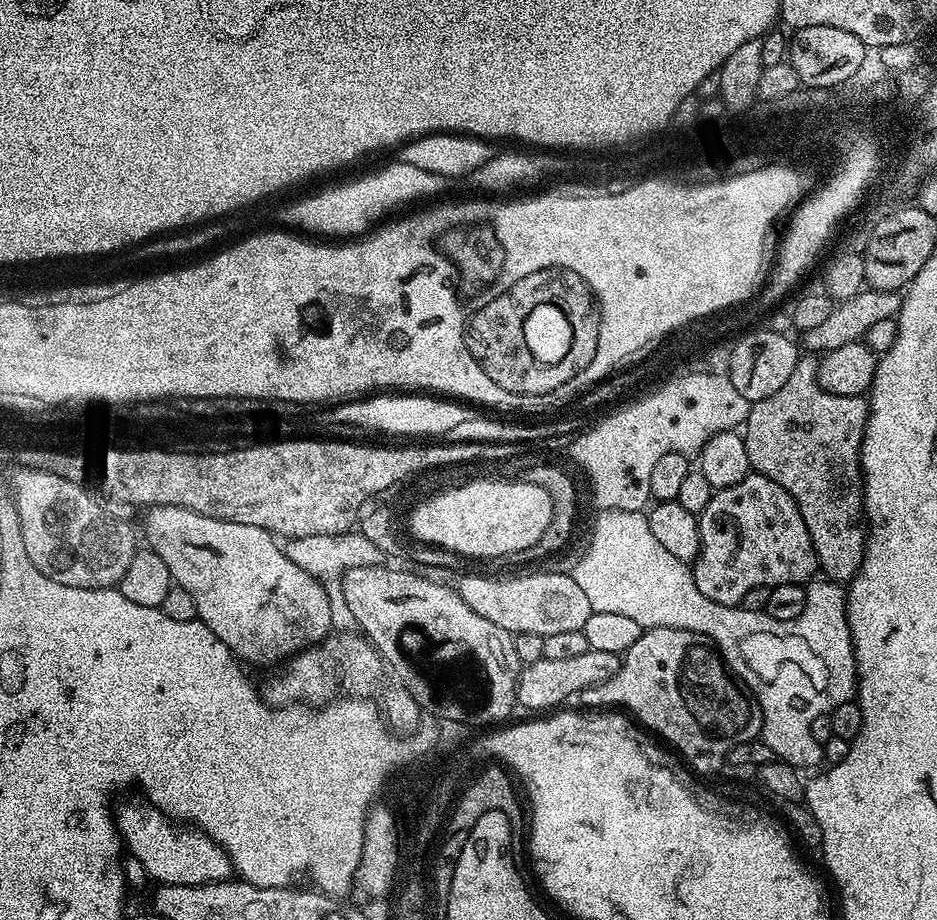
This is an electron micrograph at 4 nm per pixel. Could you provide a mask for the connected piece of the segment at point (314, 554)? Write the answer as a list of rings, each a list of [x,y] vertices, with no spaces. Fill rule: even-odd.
[[[349,530],[342,534],[318,534],[317,536],[293,536],[287,541],[286,551],[290,562],[302,566],[306,574],[310,574],[323,584],[326,594],[330,598],[330,610],[332,622],[337,629],[348,630],[353,627],[350,606],[346,606],[346,594],[342,592],[340,579],[346,574],[346,570],[358,566],[370,566],[381,563],[382,555],[378,547],[363,536],[359,530]]]

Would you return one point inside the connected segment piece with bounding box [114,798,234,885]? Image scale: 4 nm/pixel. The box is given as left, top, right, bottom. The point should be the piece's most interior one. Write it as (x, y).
(172, 854)

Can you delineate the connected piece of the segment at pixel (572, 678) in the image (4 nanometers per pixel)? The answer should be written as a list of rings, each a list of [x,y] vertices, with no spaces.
[[[589,648],[586,654],[577,654],[574,658],[558,658],[555,662],[539,660],[533,664],[525,664],[520,670],[520,681],[516,683],[516,698],[519,707],[548,708],[556,710],[561,707],[563,700],[579,697],[590,686],[598,686],[620,669],[621,654],[609,654],[602,650]]]

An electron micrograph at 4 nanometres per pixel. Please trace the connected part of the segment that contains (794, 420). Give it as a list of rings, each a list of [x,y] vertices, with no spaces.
[[[801,355],[798,366],[794,366],[794,371],[790,373],[790,378],[786,378],[786,383],[780,389],[774,390],[774,394],[770,394],[770,398],[751,401],[748,417],[744,419],[742,425],[742,435],[746,446],[746,458],[750,458],[752,472],[757,472],[766,478],[770,478],[770,482],[778,482],[778,486],[782,486],[782,490],[786,490],[786,494],[790,494],[790,498],[794,498],[794,502],[798,506],[798,514],[802,514],[802,522],[806,522],[806,530],[810,534],[810,542],[814,546],[814,554],[816,555],[819,571],[833,582],[851,582],[856,573],[860,571],[866,547],[864,477],[860,471],[860,447],[862,446],[864,431],[868,425],[869,406],[864,396],[843,396],[842,394],[830,394],[827,392],[816,377],[817,363],[818,360],[815,355]]]

